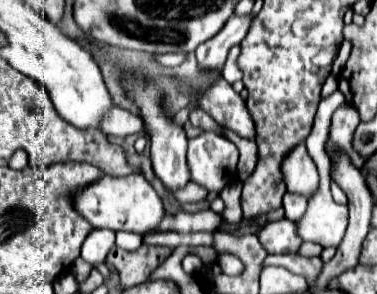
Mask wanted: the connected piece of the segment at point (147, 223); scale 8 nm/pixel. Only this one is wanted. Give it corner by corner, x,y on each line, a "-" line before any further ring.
129,174
123,178
105,176
95,184
83,188
83,192
75,194
75,208
79,214
85,216
95,228
109,228
109,230
127,230
137,234
147,234
155,230
161,220
165,218
165,208
153,186
143,178
143,174

